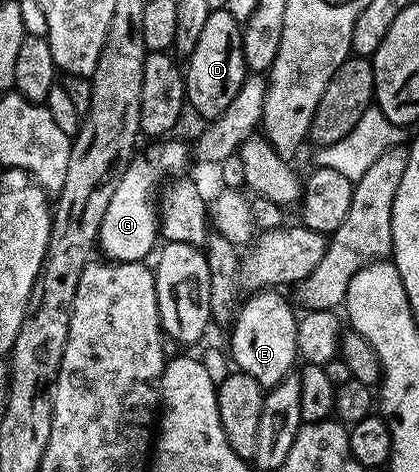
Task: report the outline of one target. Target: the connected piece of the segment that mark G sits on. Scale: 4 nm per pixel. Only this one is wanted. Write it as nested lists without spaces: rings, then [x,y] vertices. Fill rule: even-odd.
[[[166,137],[161,141],[154,141],[146,152],[135,154],[126,172],[120,177],[116,185],[116,193],[112,193],[112,202],[104,212],[104,221],[100,221],[100,233],[96,244],[99,252],[103,251],[107,260],[115,263],[141,263],[149,260],[155,250],[154,242],[159,242],[158,230],[159,212],[156,210],[156,200],[163,186],[162,178],[171,171],[171,176],[183,174],[186,162],[191,162],[192,151],[185,147],[175,137]],[[159,186],[159,187],[158,187]],[[154,247],[154,248],[153,248]]]

